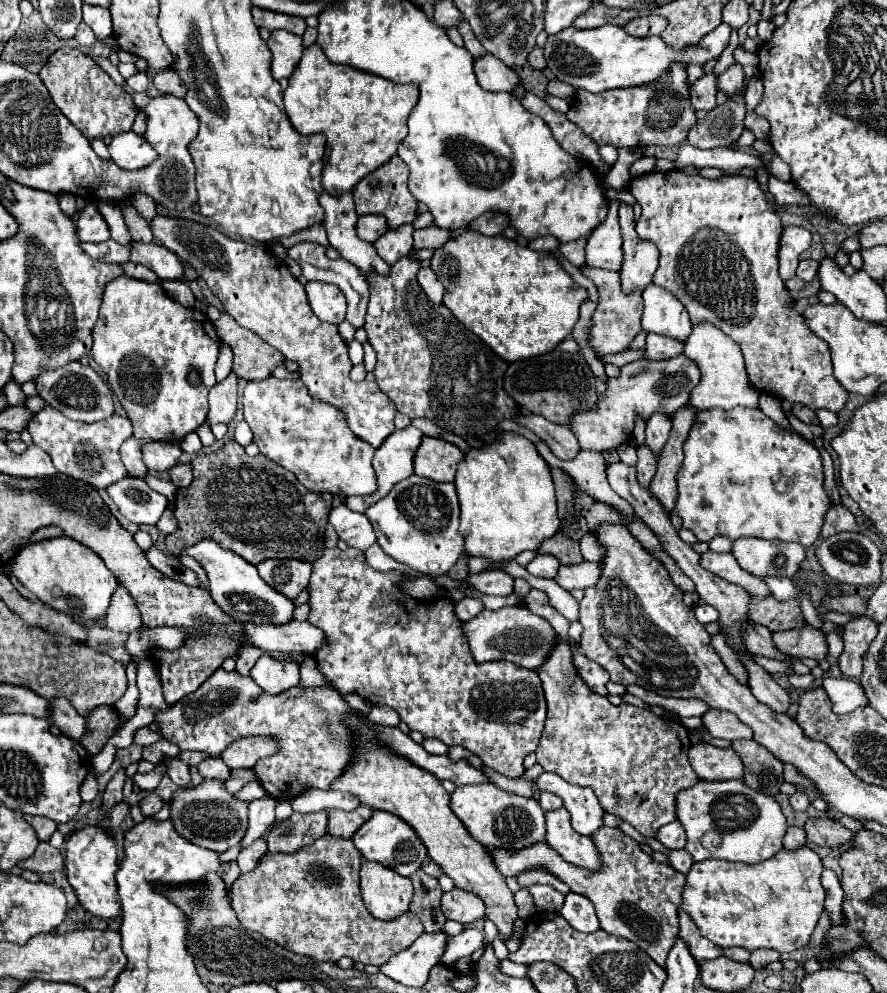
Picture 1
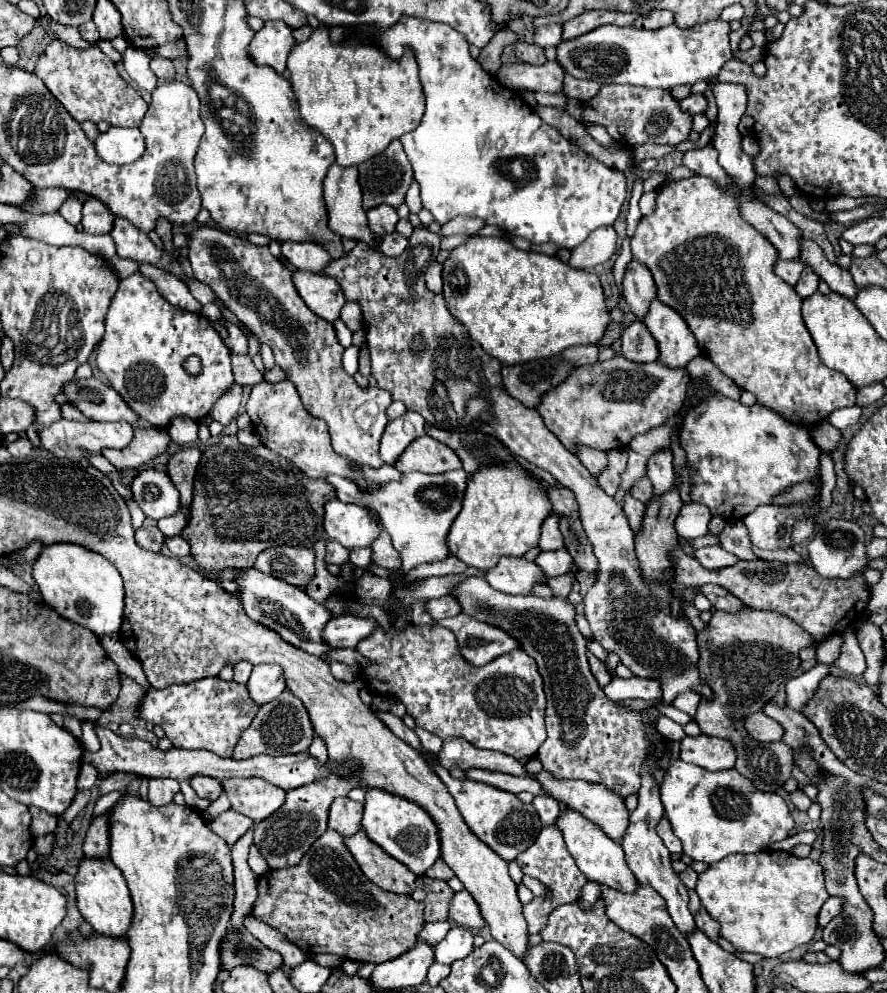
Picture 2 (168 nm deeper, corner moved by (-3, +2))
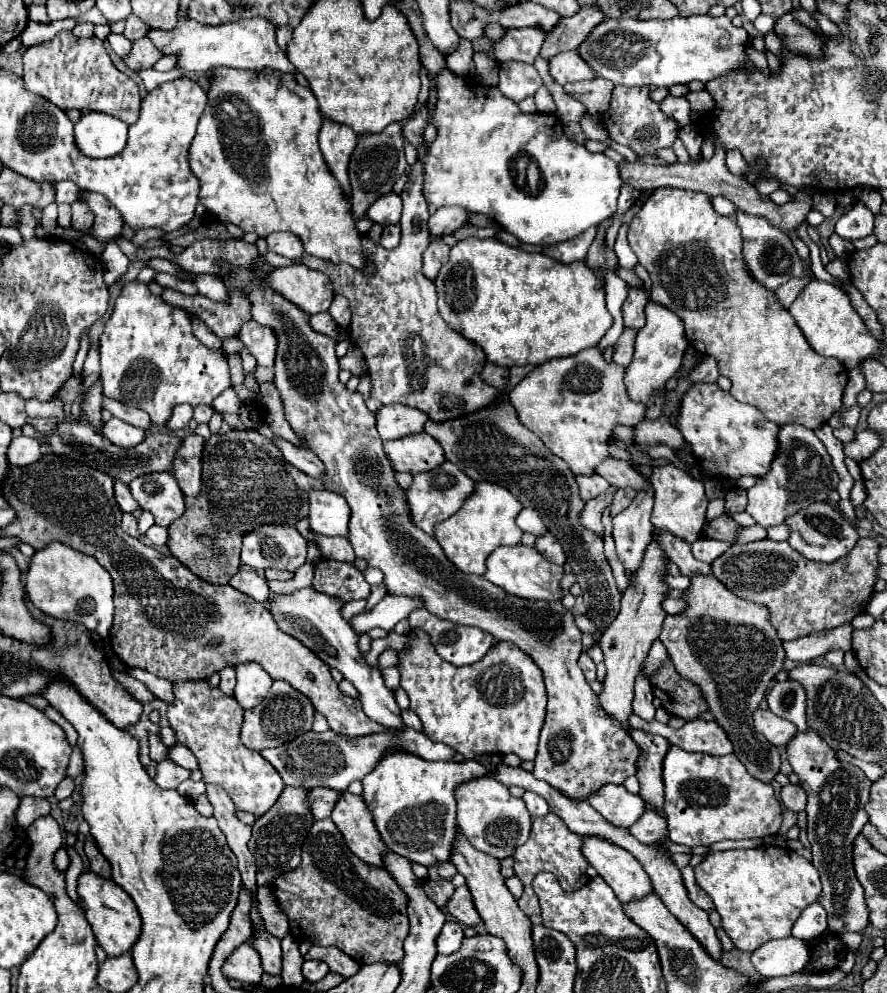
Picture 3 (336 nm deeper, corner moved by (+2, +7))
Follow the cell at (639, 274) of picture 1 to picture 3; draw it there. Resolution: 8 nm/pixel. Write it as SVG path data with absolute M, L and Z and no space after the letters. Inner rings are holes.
M629 289L629 297L621 307L623 325L627 329L641 329L645 325L645 311L643 311L645 305L647 305L647 293L643 289Z

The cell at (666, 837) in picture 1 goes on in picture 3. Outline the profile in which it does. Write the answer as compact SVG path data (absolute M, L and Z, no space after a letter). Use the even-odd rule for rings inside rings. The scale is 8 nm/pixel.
M645 811L643 817L639 817L633 825L631 825L631 835L637 837L643 843L653 843L659 841L663 837L667 837L667 823L665 817L655 813L655 811Z

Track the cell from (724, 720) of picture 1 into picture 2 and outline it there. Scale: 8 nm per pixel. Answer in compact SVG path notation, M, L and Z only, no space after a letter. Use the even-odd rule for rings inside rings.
M756 712L756 714L748 716L744 720L744 728L758 742L776 742L784 734L784 730L780 728L780 724L776 724L772 718L768 718L762 712Z

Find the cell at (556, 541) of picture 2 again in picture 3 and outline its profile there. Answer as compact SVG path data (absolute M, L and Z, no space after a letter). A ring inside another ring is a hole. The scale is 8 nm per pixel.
M523 509L519 511L519 517L517 517L517 525L523 529L523 531L529 531L533 535L541 535L545 533L545 525L539 517L539 513L535 513L535 509Z

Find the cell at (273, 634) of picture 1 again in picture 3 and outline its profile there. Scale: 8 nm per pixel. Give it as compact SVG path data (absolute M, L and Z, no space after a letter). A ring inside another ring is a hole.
M385 595L369 613L359 613L351 619L355 633L367 633L373 627L381 627L385 631L393 631L395 623L411 613L411 609L423 607L419 601L407 601L407 597L391 597Z

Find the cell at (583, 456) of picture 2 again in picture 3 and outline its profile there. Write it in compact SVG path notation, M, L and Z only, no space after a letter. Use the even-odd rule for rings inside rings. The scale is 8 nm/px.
M607 459L603 465L599 465L595 473L607 479L609 485L615 485L615 487L633 487L635 491L641 491L647 487L647 481L641 477L641 473L635 467L631 467L627 461Z

